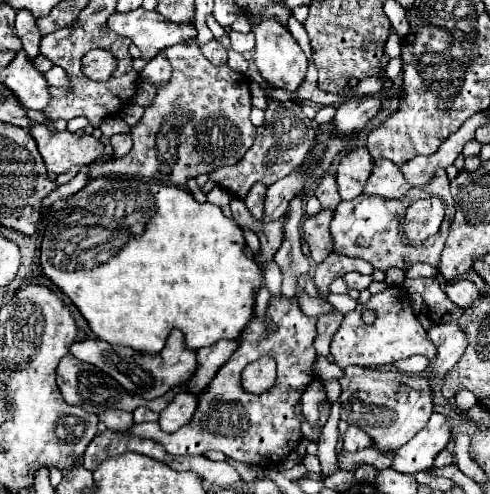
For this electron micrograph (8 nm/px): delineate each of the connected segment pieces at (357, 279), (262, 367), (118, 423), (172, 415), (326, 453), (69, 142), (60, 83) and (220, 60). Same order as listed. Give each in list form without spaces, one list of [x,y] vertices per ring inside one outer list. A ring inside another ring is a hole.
[[[346,273],[346,283],[350,289],[366,289],[370,283],[372,283],[372,275],[362,275],[362,273]]]
[[[260,357],[258,361],[250,363],[248,369],[242,373],[242,387],[248,393],[264,393],[276,381],[276,363],[270,357]]]
[[[110,409],[106,413],[98,413],[98,419],[102,423],[106,423],[108,429],[112,431],[126,431],[134,421],[132,421],[132,413],[126,413],[126,411],[120,411],[120,409]]]
[[[178,393],[172,399],[172,403],[160,413],[158,425],[162,427],[162,431],[174,433],[174,431],[178,431],[182,425],[186,425],[190,421],[194,411],[196,411],[196,395]]]
[[[337,400],[331,406],[329,418],[321,430],[317,457],[321,463],[322,475],[331,476],[339,470],[335,449],[338,443],[338,424],[340,421],[340,402]]]
[[[44,123],[30,129],[38,143],[38,151],[50,173],[66,173],[70,167],[92,163],[104,153],[104,143],[94,135],[76,135],[66,131],[50,131]]]
[[[52,67],[50,71],[44,73],[46,81],[54,87],[70,87],[70,77],[66,75],[66,71],[62,71],[60,67]]]
[[[212,39],[210,43],[202,45],[202,55],[212,63],[212,65],[224,65],[228,61],[228,49],[224,45],[220,45],[216,39]]]

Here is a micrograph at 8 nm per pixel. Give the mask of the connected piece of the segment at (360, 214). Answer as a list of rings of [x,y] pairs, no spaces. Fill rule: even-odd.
[[[358,195],[352,201],[342,201],[340,207],[336,209],[336,215],[332,219],[330,231],[332,231],[332,239],[334,239],[334,251],[336,253],[344,253],[350,257],[360,257],[370,261],[376,269],[386,271],[388,267],[400,267],[400,269],[408,269],[414,263],[430,263],[434,267],[438,267],[440,263],[440,253],[448,235],[448,227],[450,221],[444,221],[440,227],[440,239],[430,241],[430,249],[424,251],[420,245],[412,245],[406,243],[404,231],[402,231],[402,219],[390,219],[386,223],[382,223],[382,219],[374,219],[374,201],[376,197],[368,197],[368,195]]]

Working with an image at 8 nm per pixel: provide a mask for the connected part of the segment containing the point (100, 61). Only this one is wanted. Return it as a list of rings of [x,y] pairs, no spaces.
[[[94,49],[84,55],[82,59],[82,71],[94,81],[106,81],[116,67],[114,55],[110,55],[104,49]]]

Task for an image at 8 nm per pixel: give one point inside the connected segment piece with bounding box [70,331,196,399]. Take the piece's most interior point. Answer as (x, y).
(149, 375)

